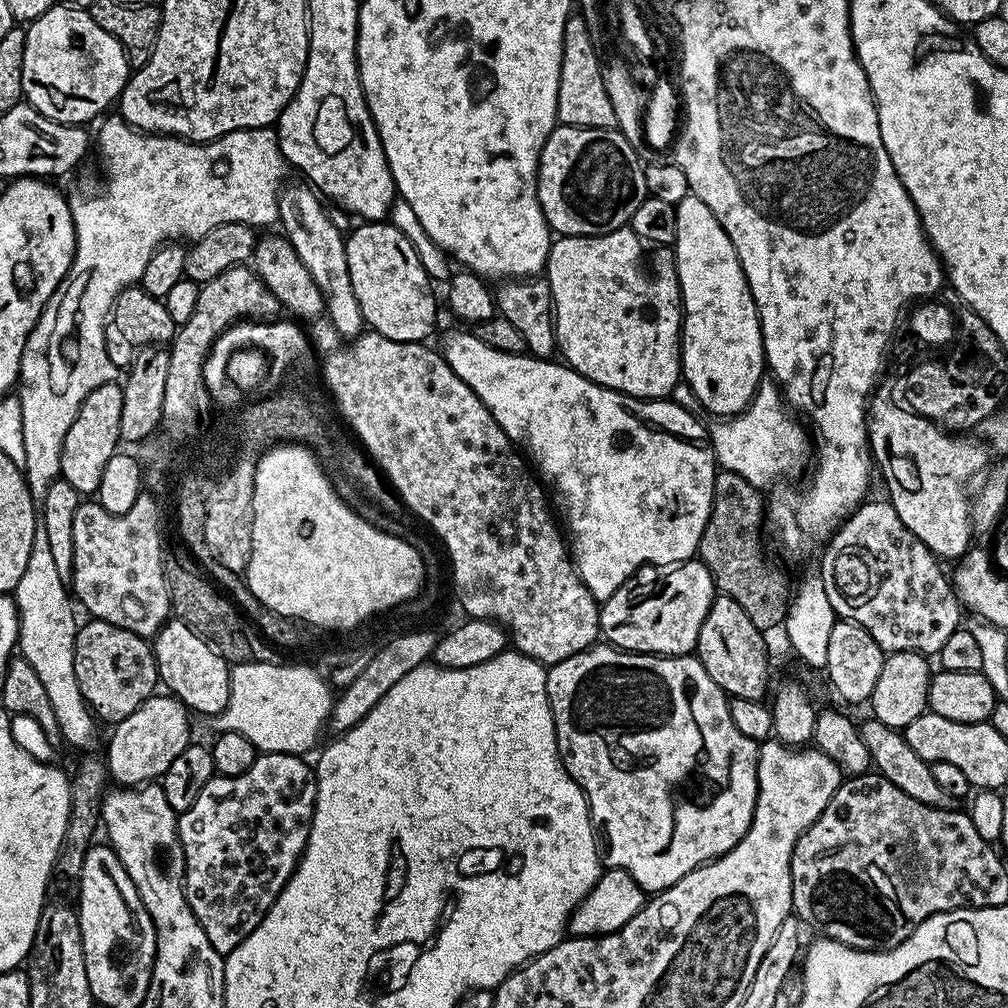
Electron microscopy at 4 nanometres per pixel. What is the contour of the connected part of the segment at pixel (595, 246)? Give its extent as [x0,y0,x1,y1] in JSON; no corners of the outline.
[546,226,682,400]

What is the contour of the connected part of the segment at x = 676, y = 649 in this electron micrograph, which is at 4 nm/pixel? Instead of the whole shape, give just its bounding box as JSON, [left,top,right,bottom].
[600,558,718,656]

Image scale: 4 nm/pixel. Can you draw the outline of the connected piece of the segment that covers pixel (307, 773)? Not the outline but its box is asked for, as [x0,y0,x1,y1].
[176,752,316,954]

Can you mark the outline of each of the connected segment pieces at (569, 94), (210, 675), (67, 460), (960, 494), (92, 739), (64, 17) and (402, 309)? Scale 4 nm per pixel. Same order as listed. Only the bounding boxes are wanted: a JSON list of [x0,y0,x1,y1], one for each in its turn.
[[556,14,615,128],[152,618,232,718],[60,382,123,494],[868,382,984,562],[14,523,97,750],[22,6,130,125],[346,222,436,344]]

